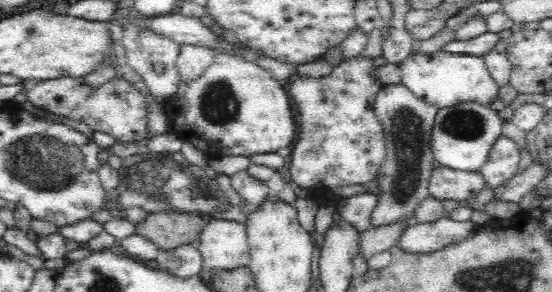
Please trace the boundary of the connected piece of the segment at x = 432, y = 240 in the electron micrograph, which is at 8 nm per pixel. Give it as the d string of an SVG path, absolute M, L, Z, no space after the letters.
M445 215L430 223L416 222L406 227L395 245L406 253L430 253L468 238L478 231L478 227L471 220L458 222Z

